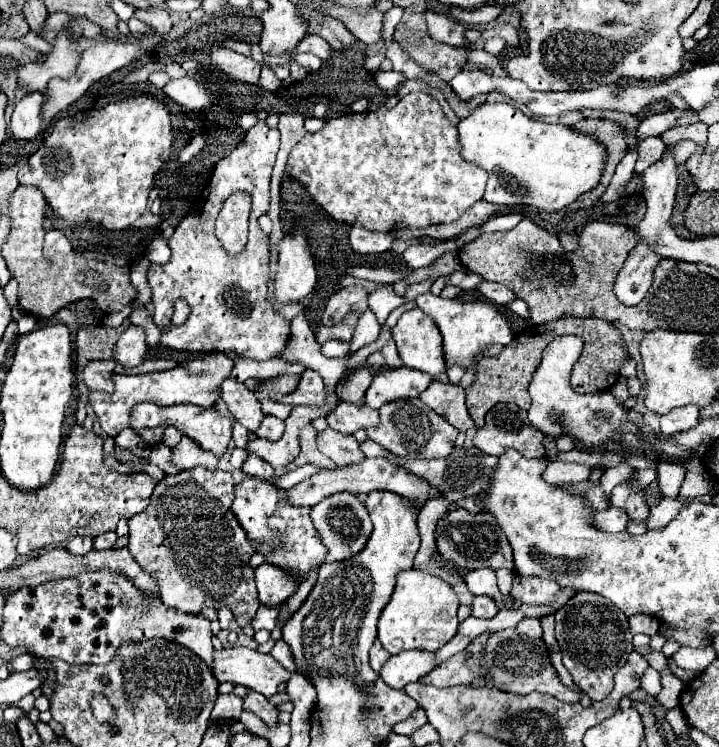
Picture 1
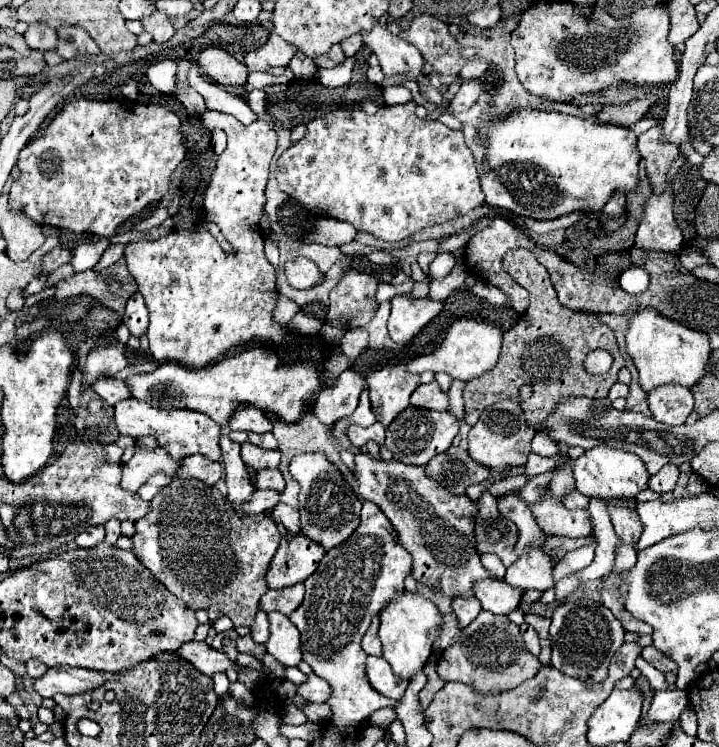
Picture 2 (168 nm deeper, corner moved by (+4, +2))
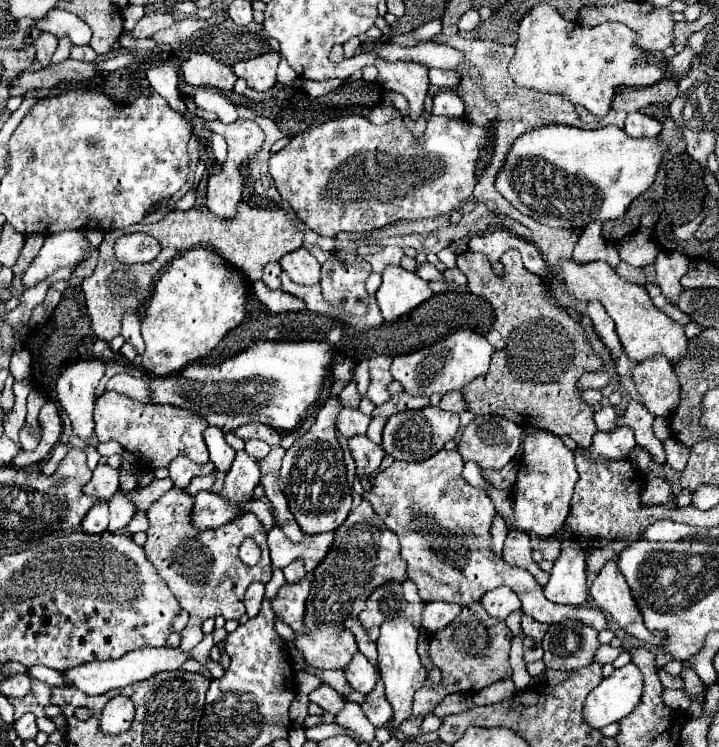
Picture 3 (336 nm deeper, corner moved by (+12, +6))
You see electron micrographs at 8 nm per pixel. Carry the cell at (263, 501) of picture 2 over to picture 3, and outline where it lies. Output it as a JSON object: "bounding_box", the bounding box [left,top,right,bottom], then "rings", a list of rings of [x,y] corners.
{"bounding_box":[192,492,244,530],"rings":[[[198,492],[194,496],[194,508],[192,508],[192,524],[198,530],[210,530],[222,524],[232,522],[244,504],[230,506],[228,500],[220,498],[220,494],[214,492]]]}

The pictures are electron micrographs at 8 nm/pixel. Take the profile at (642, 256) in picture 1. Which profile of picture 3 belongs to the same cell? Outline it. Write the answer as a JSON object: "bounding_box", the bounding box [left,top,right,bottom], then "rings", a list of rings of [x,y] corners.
{"bounding_box":[624,112,662,136],"rings":[[[630,112],[624,130],[628,136],[658,136],[662,132],[662,124],[642,112]]]}

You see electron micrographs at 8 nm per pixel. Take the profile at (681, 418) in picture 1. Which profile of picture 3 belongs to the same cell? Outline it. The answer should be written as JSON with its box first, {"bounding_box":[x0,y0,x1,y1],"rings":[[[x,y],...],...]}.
{"bounding_box":[632,354,680,416],"rings":[[[658,354],[632,368],[632,382],[654,416],[668,416],[680,402],[678,378],[666,356]]]}

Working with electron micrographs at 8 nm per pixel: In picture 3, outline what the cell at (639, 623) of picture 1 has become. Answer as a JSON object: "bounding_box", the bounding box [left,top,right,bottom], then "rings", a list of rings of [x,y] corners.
{"bounding_box":[590,558,666,646],"rings":[[[616,558],[606,562],[606,566],[598,572],[590,588],[590,596],[600,606],[600,610],[608,612],[612,620],[618,622],[628,634],[652,646],[660,646],[664,642],[666,638],[664,632],[654,632],[646,628],[644,618],[630,592],[630,586],[626,584],[624,576],[616,566]]]}

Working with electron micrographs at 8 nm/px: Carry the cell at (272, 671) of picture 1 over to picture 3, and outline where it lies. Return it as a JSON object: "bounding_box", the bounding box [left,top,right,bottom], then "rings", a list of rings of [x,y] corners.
{"bounding_box":[64,648,186,694],"rings":[[[138,648],[130,650],[118,660],[106,660],[106,662],[88,662],[84,666],[76,666],[64,674],[68,674],[68,684],[86,692],[86,694],[104,694],[112,688],[124,688],[140,680],[148,680],[150,676],[164,672],[164,670],[176,670],[186,660],[186,652],[180,648]]]}

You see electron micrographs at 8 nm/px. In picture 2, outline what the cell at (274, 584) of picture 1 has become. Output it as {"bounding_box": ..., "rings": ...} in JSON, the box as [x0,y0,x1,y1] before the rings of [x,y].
{"bounding_box":[266,534,324,590],"rings":[[[298,534],[296,538],[284,536],[266,570],[268,588],[278,590],[304,582],[310,574],[314,574],[322,556],[324,550],[320,550],[316,542],[308,542],[308,538],[304,538],[302,534]]]}

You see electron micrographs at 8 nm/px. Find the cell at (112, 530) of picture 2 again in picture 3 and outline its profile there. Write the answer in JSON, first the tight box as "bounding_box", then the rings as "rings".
{"bounding_box":[110,494,136,532],"rings":[[[114,494],[110,500],[110,532],[118,532],[132,520],[136,512],[136,504],[126,494]]]}

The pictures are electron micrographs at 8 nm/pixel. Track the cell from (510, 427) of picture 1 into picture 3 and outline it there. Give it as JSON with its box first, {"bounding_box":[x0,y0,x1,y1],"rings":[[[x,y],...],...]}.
{"bounding_box":[458,414,522,470],"rings":[[[486,414],[486,416],[476,416],[466,430],[460,436],[458,442],[458,454],[462,456],[462,460],[472,460],[476,462],[482,470],[484,468],[492,468],[492,470],[500,470],[502,466],[506,466],[514,454],[518,452],[518,446],[522,442],[522,428],[510,420],[506,420],[504,416],[498,414]]]}

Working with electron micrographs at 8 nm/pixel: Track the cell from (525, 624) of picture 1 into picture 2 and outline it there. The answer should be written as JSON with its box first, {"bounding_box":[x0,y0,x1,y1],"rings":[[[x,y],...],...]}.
{"bounding_box":[520,622,540,656],"rings":[[[524,622],[524,624],[520,626],[520,632],[522,632],[522,636],[524,636],[526,648],[528,648],[532,654],[538,656],[538,654],[540,654],[540,644],[538,644],[538,634],[536,634],[536,630]]]}

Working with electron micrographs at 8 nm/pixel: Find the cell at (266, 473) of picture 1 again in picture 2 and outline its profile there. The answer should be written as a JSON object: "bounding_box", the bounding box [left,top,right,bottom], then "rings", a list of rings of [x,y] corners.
{"bounding_box":[254,468,284,490],"rings":[[[266,468],[266,470],[260,470],[260,472],[256,472],[254,480],[256,480],[256,488],[284,490],[284,478],[282,478],[280,470],[276,470],[276,468]]]}

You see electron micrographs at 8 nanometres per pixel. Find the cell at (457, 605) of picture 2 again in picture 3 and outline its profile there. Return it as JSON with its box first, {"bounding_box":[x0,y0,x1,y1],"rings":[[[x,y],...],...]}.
{"bounding_box":[422,602,462,632],"rings":[[[428,602],[422,612],[422,626],[430,632],[446,628],[458,614],[462,606],[456,604],[444,604],[444,602]]]}

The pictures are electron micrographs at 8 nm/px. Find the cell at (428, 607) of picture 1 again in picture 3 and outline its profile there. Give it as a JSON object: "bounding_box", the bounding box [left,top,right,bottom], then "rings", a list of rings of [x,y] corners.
{"bounding_box":[376,618,426,730],"rings":[[[394,618],[392,622],[384,622],[384,626],[380,626],[380,638],[376,642],[378,664],[380,664],[382,680],[386,684],[386,698],[394,708],[394,714],[390,720],[394,730],[398,730],[398,726],[412,716],[412,696],[426,678],[426,670],[416,652],[416,642],[418,642],[418,628],[414,628],[412,622],[406,618]]]}

